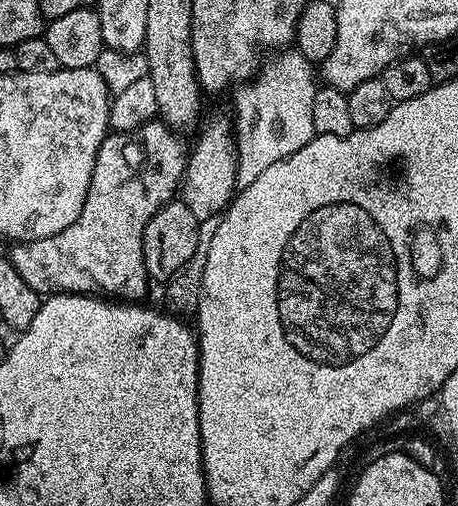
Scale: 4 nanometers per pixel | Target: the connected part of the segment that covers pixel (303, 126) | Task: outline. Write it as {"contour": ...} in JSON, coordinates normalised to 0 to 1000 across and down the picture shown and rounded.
{"contour":[[[638,105],[581,125],[572,126],[555,154],[533,162],[511,182],[509,249],[513,289],[522,292],[513,360],[524,372],[561,358],[561,350],[570,350],[587,326],[605,326],[605,318],[648,302],[648,294],[690,269],[683,255],[683,192],[692,172],[679,166],[679,148],[662,134],[662,111]]]}

